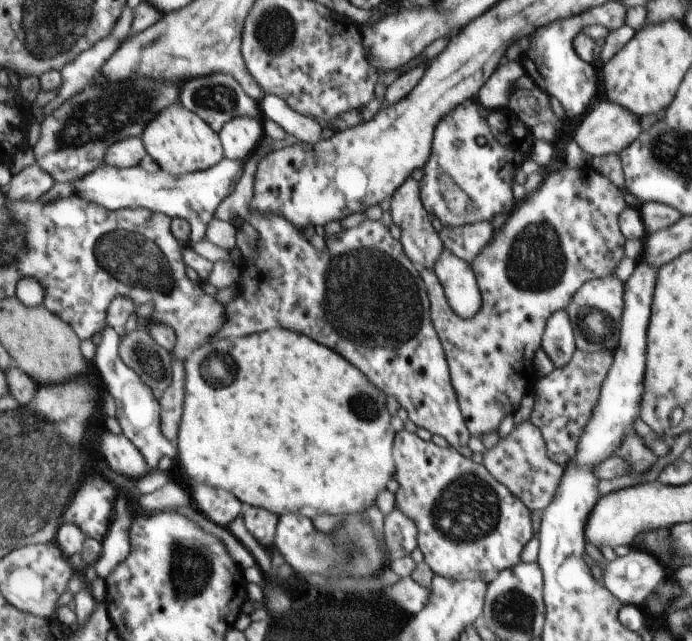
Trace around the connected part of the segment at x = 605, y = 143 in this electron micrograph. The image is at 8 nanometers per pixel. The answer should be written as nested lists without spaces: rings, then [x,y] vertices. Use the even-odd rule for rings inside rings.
[[[607,99],[602,100],[599,104],[595,102],[595,104],[596,106],[590,112],[586,112],[586,116],[582,118],[582,122],[574,132],[573,140],[586,154],[592,155],[593,158],[603,155],[618,155],[641,135],[643,129],[640,126],[640,117],[622,105],[618,105],[616,101]]]

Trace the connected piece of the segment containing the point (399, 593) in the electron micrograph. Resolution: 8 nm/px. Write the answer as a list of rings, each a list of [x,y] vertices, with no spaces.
[[[402,577],[399,582],[386,590],[387,596],[411,616],[418,615],[428,604],[431,591],[420,586],[410,577]]]

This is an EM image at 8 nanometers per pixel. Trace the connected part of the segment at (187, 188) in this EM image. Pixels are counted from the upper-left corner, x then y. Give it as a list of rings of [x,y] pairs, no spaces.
[[[223,158],[221,163],[210,169],[179,176],[170,175],[163,169],[152,173],[141,165],[130,169],[120,169],[108,164],[86,179],[77,181],[74,186],[77,188],[78,195],[114,211],[141,207],[166,214],[172,219],[183,219],[191,227],[191,242],[196,243],[206,239],[205,231],[208,224],[214,218],[224,198],[230,195],[230,188],[238,172],[243,170],[243,164],[242,160]]]

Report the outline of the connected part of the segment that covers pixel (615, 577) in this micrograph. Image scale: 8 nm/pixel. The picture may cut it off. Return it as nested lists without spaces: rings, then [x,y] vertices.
[[[637,548],[612,560],[602,570],[604,587],[614,597],[623,604],[641,608],[666,580],[664,576],[671,574],[655,557]]]

